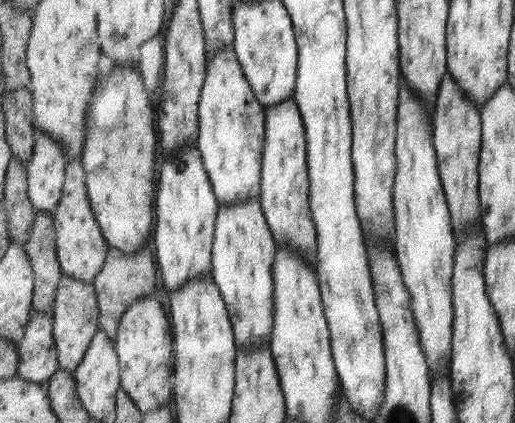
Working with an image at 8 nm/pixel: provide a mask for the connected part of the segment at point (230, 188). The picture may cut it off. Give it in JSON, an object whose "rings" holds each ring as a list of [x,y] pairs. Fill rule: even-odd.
{"rings":[[[222,48],[217,54],[212,56],[212,60],[207,63],[206,83],[203,86],[202,99],[200,100],[199,108],[199,133],[196,146],[202,155],[203,165],[206,168],[207,175],[209,176],[213,191],[217,196],[220,207],[228,208],[235,204],[244,203],[251,198],[259,198],[262,193],[262,161],[263,154],[266,149],[266,109],[259,103],[258,97],[251,89],[251,84],[247,81],[243,66],[238,60],[237,54],[234,50],[227,50]]]}

